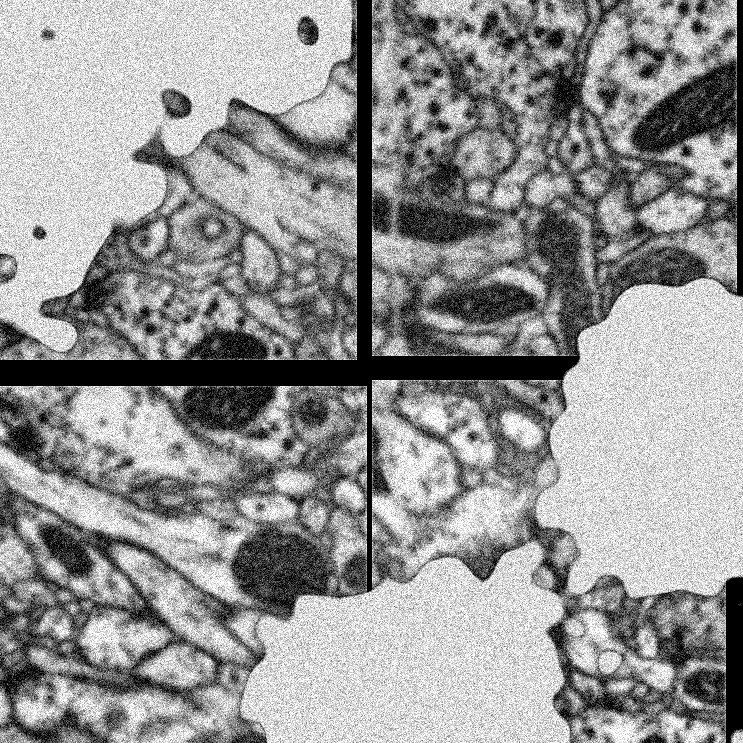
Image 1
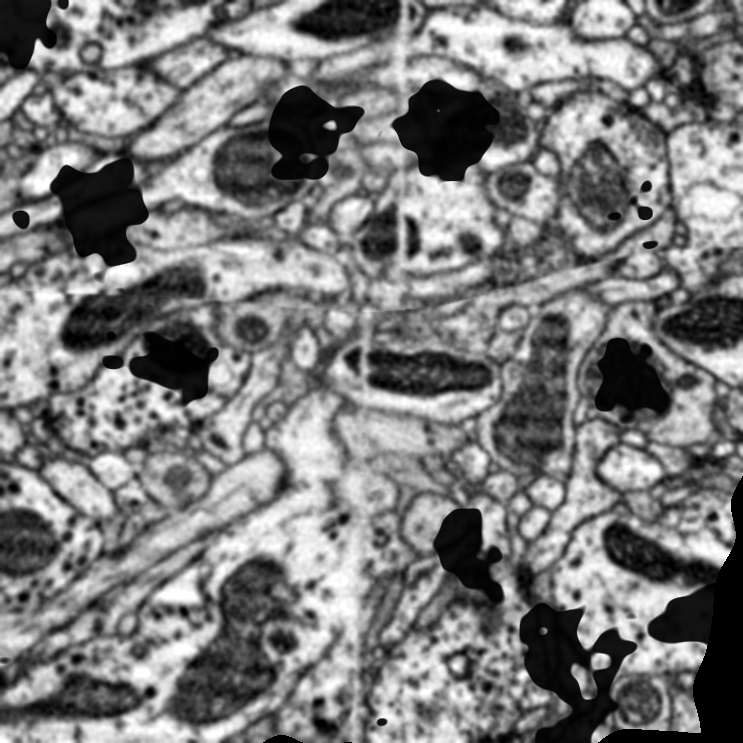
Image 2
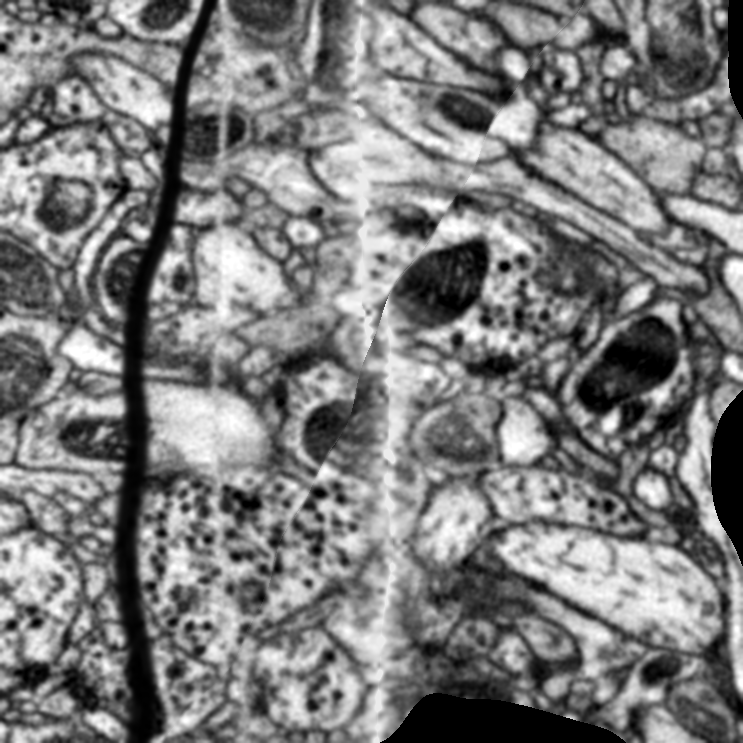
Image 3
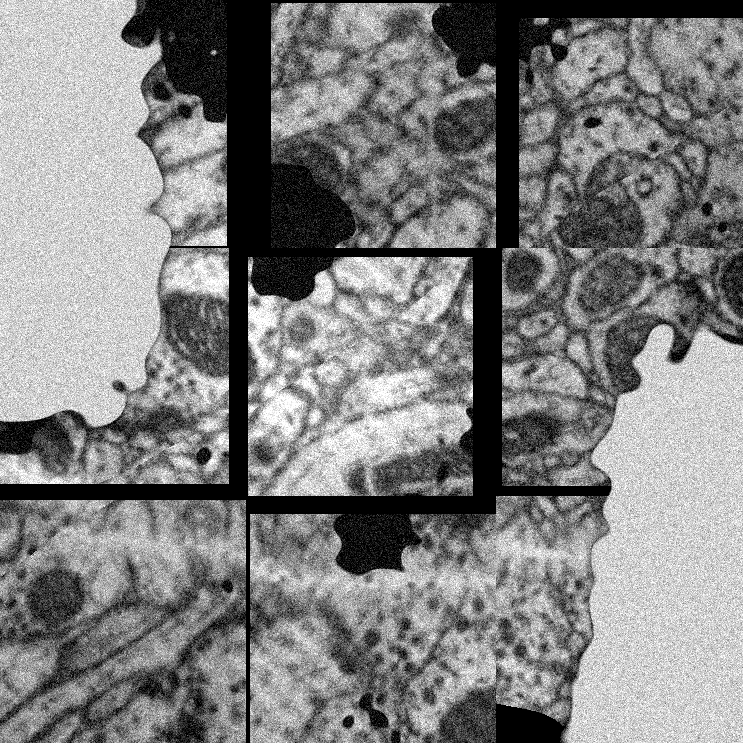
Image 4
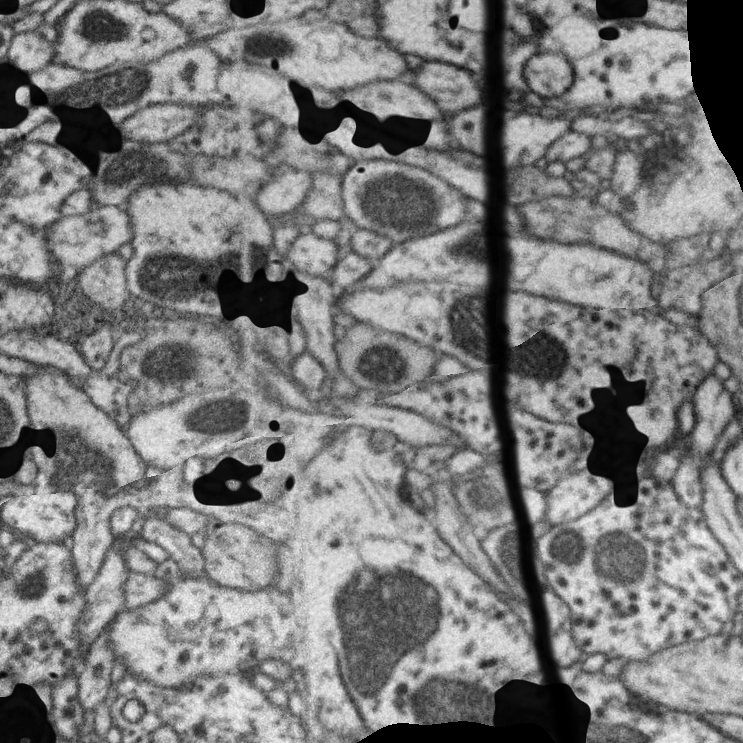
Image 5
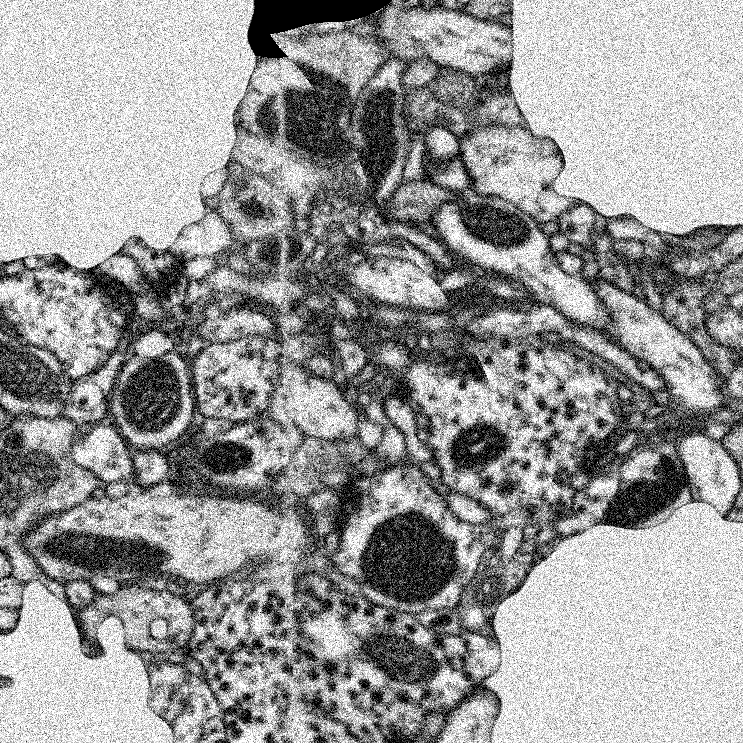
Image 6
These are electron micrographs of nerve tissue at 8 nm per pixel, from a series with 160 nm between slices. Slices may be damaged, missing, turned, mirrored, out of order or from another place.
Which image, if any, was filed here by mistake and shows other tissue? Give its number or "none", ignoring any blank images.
none

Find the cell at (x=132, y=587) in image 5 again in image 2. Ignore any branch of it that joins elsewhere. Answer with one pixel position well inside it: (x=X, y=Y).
(x=587, y=496)

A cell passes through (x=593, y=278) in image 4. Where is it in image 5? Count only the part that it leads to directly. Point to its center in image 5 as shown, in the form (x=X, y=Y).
(x=86, y=468)

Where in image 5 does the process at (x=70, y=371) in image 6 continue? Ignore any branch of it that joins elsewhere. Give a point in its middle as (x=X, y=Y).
(x=18, y=197)

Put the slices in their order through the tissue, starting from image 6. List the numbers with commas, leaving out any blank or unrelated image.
6, 3, 4, 1, 2, 5

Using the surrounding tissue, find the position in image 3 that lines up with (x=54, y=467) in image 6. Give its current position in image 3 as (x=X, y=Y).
(x=26, y=350)

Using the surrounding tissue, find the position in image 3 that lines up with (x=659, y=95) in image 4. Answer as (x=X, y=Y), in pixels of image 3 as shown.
(x=24, y=105)

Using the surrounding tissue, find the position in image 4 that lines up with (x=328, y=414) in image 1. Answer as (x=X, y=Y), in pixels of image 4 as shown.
(x=308, y=332)

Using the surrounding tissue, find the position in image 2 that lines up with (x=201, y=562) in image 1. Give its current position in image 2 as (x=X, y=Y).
(x=185, y=172)

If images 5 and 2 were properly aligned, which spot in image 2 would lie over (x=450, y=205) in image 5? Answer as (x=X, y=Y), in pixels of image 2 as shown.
(x=210, y=171)

